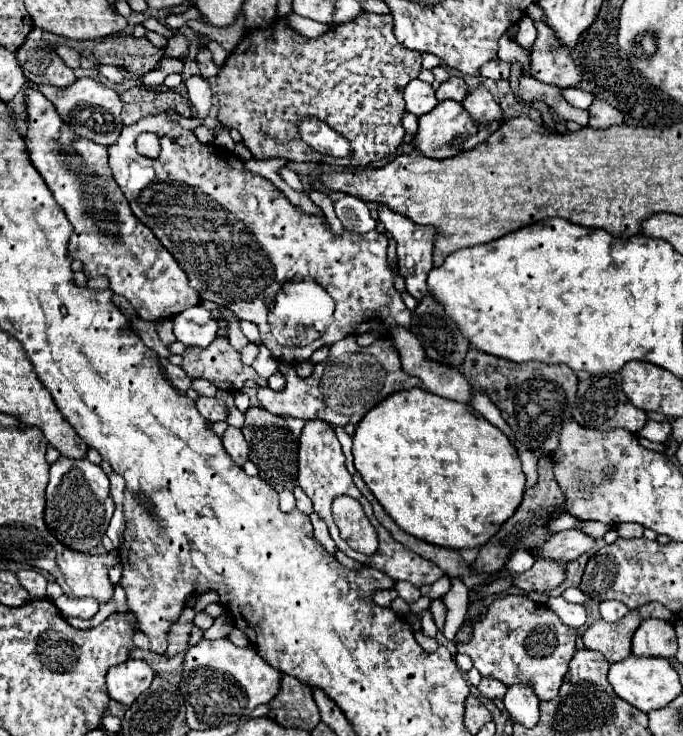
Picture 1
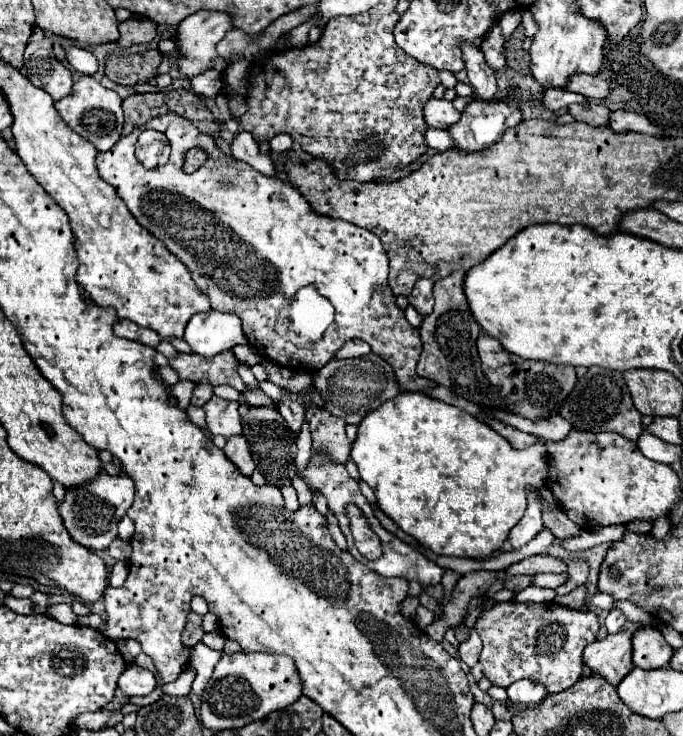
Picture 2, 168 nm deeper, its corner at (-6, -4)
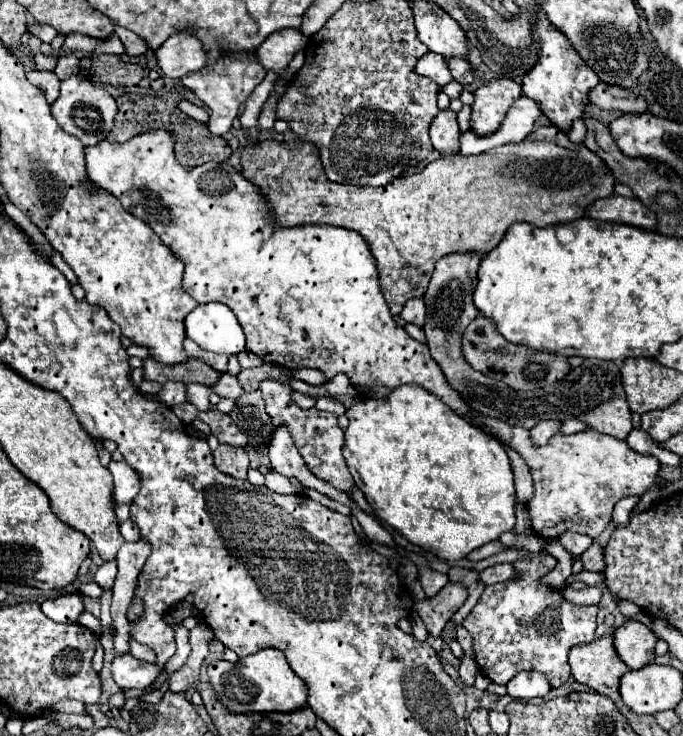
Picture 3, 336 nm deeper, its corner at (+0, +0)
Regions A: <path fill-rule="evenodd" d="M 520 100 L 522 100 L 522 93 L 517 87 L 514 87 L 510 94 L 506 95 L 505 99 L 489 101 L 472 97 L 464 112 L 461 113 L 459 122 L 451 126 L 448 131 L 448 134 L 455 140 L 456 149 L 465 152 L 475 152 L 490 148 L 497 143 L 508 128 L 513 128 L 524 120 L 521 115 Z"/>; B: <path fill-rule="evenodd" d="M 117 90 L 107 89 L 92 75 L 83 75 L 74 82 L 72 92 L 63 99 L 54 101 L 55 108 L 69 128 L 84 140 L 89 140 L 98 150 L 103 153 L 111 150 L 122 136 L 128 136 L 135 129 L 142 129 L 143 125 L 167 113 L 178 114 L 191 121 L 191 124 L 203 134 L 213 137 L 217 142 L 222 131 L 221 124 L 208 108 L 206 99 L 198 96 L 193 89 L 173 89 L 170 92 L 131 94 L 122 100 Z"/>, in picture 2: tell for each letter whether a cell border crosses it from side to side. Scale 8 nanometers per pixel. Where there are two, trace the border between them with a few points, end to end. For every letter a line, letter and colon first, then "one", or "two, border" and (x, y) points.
A: one
B: two, border (122, 100), (123, 118), (122, 135)

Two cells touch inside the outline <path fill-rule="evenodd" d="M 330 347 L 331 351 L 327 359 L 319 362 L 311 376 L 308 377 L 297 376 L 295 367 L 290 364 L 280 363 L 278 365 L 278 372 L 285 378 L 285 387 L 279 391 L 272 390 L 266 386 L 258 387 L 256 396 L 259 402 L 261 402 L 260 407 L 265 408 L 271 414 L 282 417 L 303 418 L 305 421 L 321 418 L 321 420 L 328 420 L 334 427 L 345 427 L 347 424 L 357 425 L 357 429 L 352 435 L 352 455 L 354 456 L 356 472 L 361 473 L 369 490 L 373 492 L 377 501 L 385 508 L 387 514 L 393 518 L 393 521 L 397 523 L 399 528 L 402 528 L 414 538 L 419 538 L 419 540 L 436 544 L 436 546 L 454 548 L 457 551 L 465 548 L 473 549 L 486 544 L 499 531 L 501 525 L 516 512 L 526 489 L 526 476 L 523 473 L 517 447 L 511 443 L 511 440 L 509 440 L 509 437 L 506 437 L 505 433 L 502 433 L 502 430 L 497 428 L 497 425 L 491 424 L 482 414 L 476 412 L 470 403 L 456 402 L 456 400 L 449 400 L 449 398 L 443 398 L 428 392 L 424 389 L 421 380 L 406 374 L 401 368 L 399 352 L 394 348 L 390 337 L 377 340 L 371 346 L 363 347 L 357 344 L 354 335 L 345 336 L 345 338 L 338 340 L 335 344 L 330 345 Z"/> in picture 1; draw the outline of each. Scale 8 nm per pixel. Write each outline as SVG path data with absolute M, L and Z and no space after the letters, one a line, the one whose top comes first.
M354 335L345 336L330 345L329 356L315 366L308 377L297 376L295 367L280 363L278 372L285 378L285 387L276 391L269 387L258 387L260 407L282 417L328 420L334 427L355 424L381 401L396 392L413 387L423 387L421 380L406 374L401 368L399 352L390 337L380 339L371 346L359 346Z
M413 387L396 392L379 404L376 404L357 423L357 429L352 437L352 455L354 456L356 472L361 473L361 476L365 479L365 483L367 483L367 487L373 492L373 495L380 502L381 506L385 508L387 514L407 534L411 534L411 536L419 538L419 540L436 544L436 546L444 546L461 551L465 548L473 549L486 544L499 531L501 525L516 512L526 489L526 476L523 473L519 452L517 451L517 447L511 443L509 437L506 437L505 433L502 433L502 430L497 428L497 425L491 424L482 414L476 412L470 403L456 402L456 400L437 396L437 394L428 392L424 387Z

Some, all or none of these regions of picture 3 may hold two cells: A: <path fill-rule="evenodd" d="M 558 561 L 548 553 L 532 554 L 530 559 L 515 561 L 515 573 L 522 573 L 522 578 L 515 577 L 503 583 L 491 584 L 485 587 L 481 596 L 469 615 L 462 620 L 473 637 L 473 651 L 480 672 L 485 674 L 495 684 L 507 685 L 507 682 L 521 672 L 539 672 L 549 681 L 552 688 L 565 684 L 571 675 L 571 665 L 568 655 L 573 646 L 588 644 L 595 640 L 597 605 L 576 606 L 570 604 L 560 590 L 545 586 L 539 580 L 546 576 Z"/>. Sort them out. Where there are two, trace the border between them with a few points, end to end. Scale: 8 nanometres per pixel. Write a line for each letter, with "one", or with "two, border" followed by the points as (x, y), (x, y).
A: one

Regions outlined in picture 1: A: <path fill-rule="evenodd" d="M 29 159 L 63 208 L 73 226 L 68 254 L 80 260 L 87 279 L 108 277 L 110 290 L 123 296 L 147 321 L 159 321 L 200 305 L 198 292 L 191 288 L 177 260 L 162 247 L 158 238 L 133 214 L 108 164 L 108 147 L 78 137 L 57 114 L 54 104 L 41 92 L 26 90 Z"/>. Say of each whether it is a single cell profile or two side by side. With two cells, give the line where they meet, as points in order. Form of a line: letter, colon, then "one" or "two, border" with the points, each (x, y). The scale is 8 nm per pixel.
A: one

